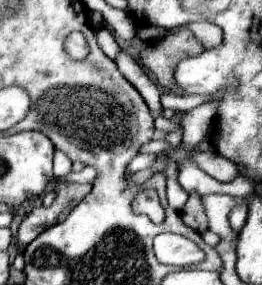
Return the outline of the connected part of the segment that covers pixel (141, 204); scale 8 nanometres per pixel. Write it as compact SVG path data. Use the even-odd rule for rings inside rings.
M142 190L134 200L134 212L146 214L154 224L160 224L164 220L164 208L158 200L156 190Z

